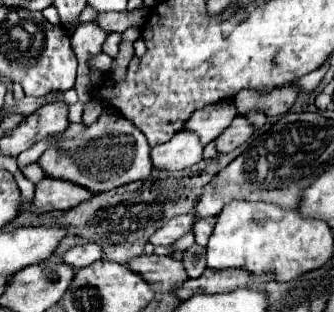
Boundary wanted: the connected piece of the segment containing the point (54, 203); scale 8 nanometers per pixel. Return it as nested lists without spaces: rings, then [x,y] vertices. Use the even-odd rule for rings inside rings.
[[[41,179],[35,185],[33,201],[25,201],[19,213],[35,213],[43,215],[57,209],[71,209],[79,203],[91,199],[91,191],[77,187],[75,183],[61,181],[61,179]]]

